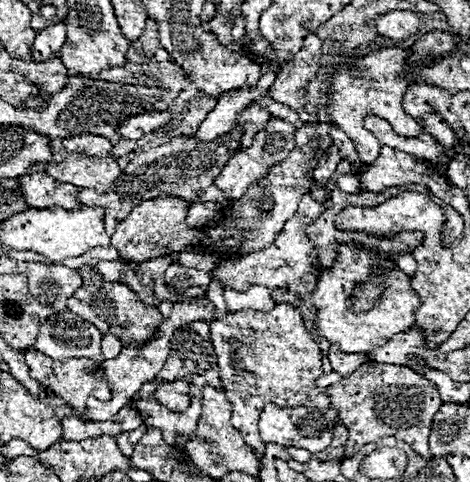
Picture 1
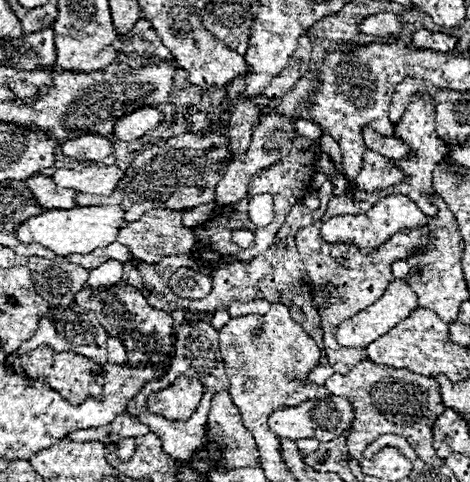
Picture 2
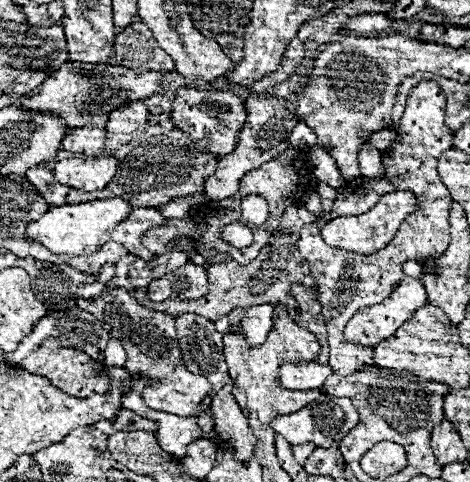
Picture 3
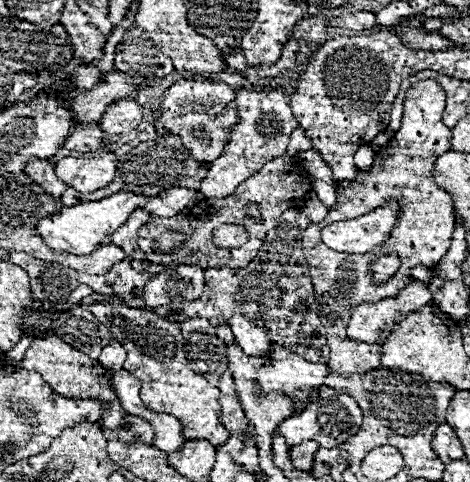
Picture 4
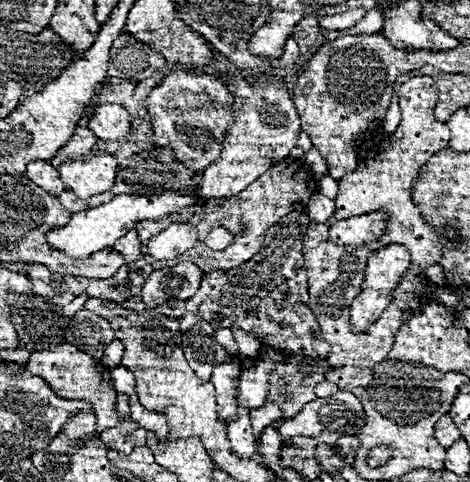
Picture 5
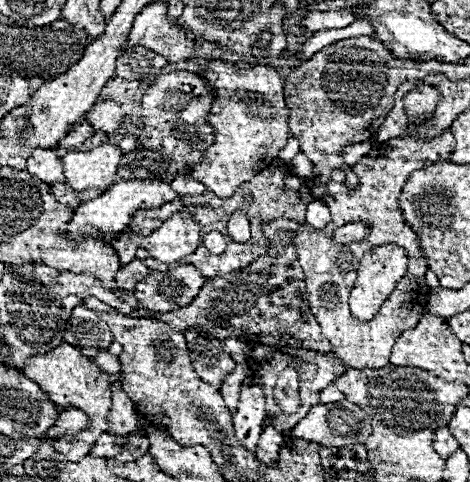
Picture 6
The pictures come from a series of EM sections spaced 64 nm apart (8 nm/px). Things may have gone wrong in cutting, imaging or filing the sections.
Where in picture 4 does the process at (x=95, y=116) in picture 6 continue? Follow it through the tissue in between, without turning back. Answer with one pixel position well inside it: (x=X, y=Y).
(x=123, y=118)

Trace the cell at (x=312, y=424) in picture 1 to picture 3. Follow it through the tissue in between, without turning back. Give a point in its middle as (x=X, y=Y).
(x=328, y=422)

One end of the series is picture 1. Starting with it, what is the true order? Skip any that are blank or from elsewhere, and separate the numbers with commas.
1, 2, 3, 4, 5, 6

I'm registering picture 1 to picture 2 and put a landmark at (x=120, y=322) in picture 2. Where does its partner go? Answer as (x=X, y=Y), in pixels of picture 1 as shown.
(x=113, y=324)

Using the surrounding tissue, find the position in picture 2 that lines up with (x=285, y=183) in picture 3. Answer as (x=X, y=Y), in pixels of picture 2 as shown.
(x=289, y=182)

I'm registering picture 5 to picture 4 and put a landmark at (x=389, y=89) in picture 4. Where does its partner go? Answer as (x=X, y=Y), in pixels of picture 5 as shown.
(x=386, y=85)

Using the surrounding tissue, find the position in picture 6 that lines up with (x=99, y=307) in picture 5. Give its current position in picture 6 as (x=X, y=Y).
(x=96, y=305)

